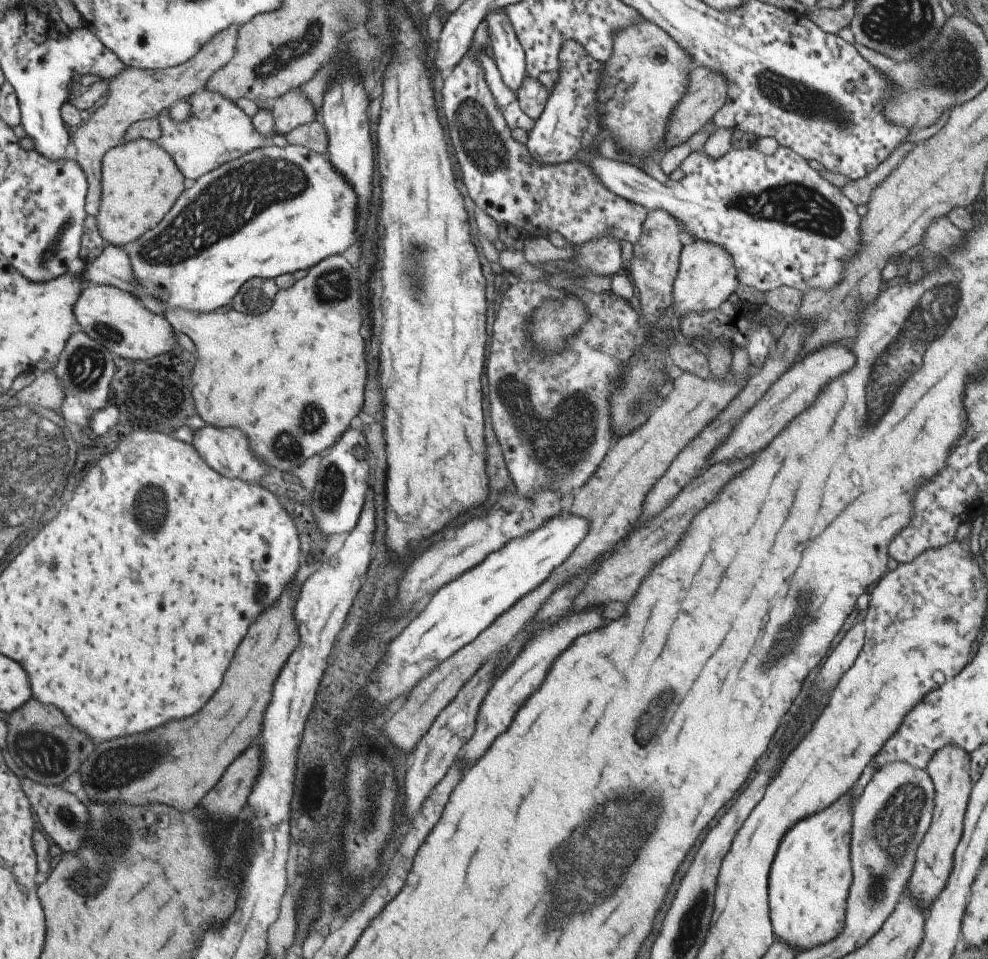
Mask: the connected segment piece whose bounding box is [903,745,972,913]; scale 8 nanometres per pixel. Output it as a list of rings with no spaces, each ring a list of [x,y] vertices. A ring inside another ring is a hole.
[[[943,746],[941,750],[937,750],[933,756],[930,756],[924,769],[929,780],[933,782],[934,807],[929,828],[915,850],[913,870],[911,870],[909,882],[905,884],[903,895],[909,894],[909,898],[915,898],[917,906],[921,906],[921,910],[925,913],[933,900],[939,896],[945,881],[951,874],[953,853],[961,838],[962,822],[972,782],[969,778],[969,754],[959,746]]]

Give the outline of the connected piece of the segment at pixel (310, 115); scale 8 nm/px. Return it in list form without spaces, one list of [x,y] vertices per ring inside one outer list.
[[[293,88],[279,96],[270,110],[273,118],[274,132],[285,135],[296,126],[319,120],[319,112],[313,104],[301,94],[301,90]]]

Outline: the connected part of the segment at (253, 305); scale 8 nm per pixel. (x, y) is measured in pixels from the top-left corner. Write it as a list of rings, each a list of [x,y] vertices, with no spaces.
[[[252,279],[243,283],[237,294],[230,300],[229,304],[235,312],[247,314],[253,310],[265,311],[270,306],[270,300],[278,289],[272,279]]]

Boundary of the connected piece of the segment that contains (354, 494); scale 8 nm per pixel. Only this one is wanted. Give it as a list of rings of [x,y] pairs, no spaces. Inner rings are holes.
[[[348,427],[322,455],[317,482],[311,492],[310,507],[315,524],[324,537],[349,532],[355,526],[370,488],[368,453],[363,434]]]

